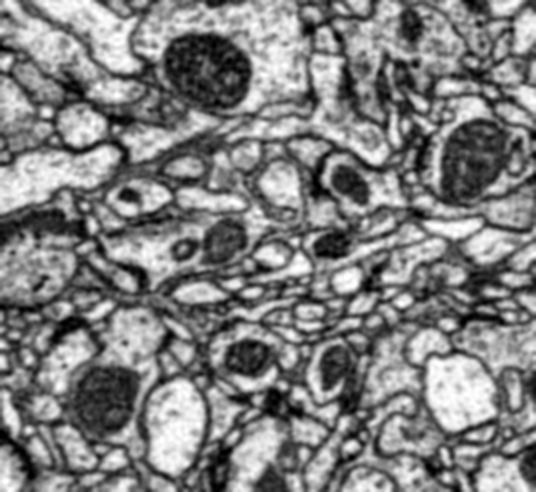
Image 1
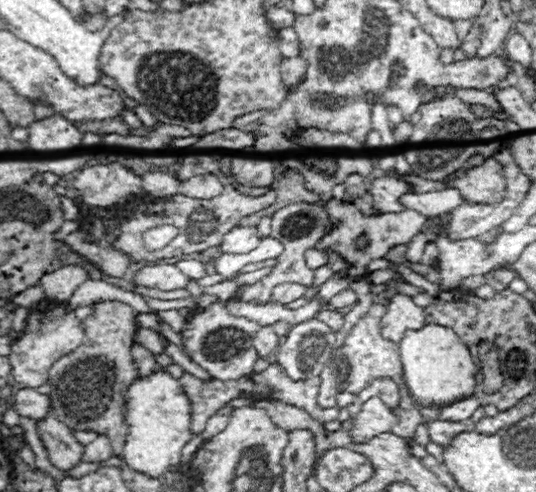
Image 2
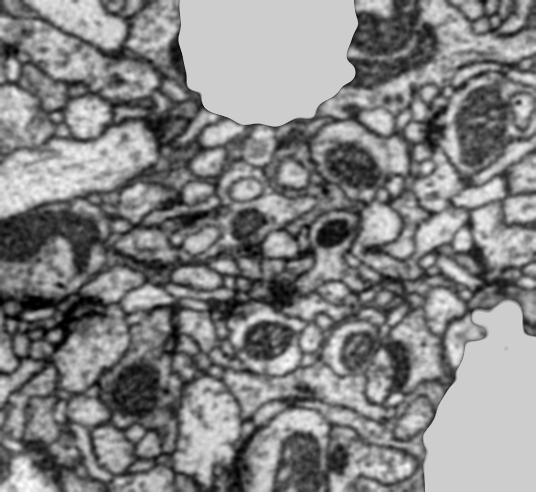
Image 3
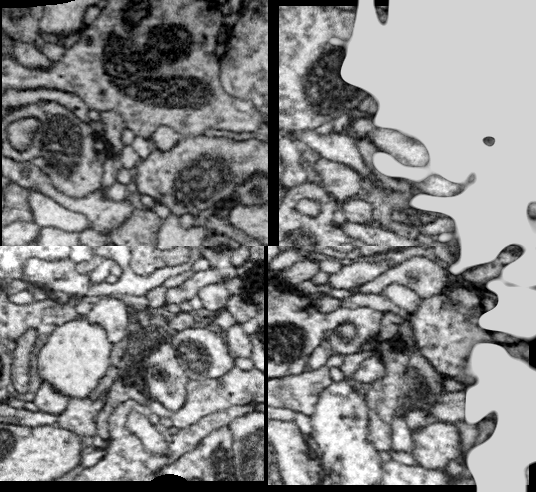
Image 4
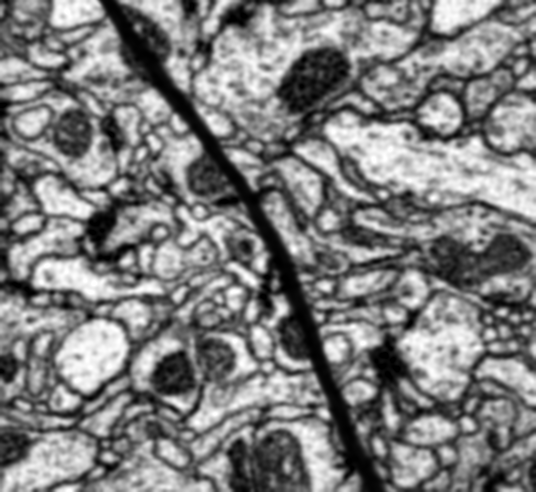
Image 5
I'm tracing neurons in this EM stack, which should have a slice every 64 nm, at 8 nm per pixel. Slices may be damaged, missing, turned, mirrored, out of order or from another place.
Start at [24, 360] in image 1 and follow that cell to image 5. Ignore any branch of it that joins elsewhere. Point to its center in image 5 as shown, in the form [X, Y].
[503, 349]

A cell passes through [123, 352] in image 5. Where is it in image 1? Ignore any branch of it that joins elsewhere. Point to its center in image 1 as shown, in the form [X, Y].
[461, 395]

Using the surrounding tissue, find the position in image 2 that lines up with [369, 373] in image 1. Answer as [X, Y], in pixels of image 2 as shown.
[345, 353]

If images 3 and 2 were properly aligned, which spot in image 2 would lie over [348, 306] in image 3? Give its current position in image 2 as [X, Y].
[305, 306]

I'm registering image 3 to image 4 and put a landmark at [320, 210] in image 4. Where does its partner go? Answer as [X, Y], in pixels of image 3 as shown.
[236, 192]

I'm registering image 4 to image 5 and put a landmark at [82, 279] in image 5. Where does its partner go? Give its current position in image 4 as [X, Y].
[65, 275]

